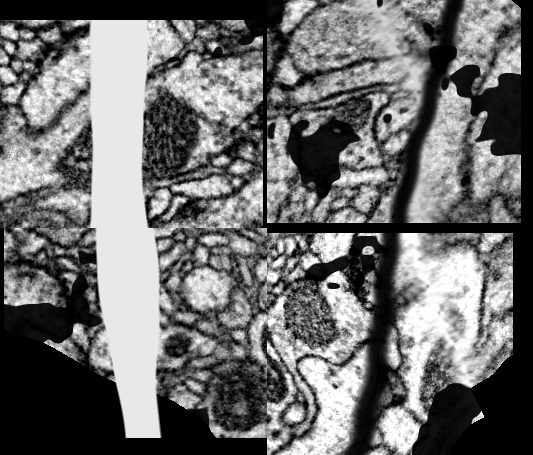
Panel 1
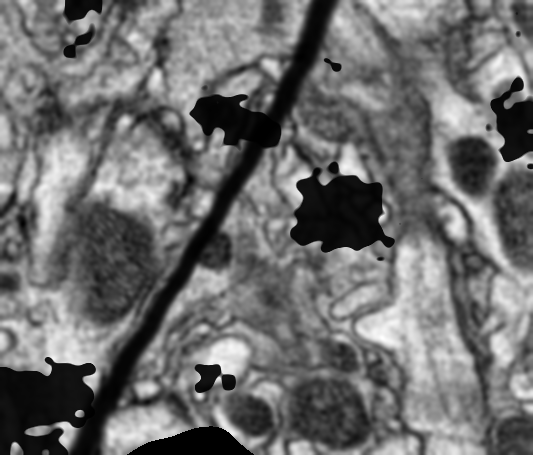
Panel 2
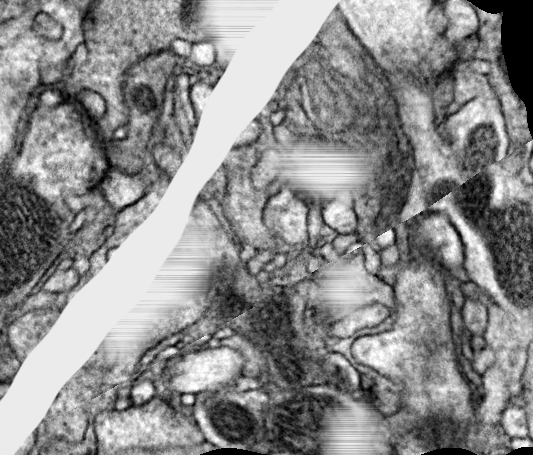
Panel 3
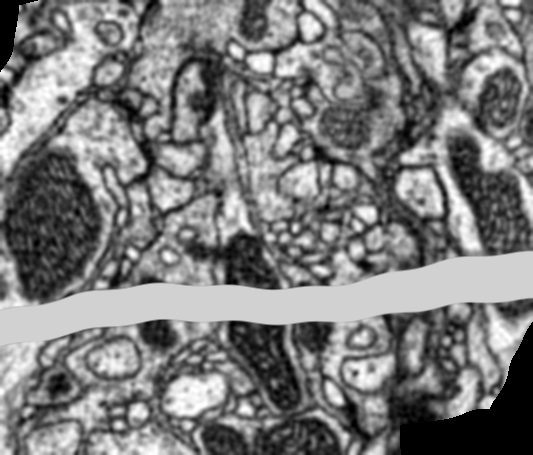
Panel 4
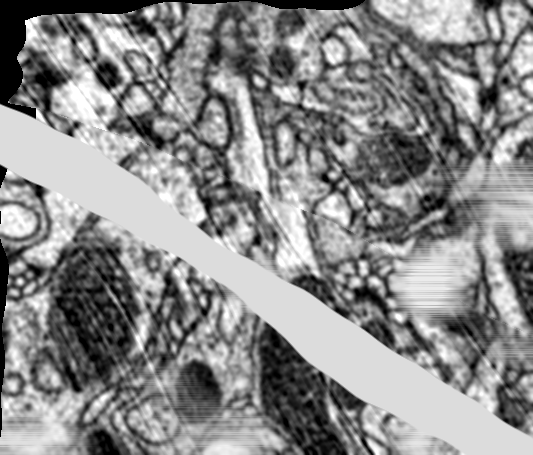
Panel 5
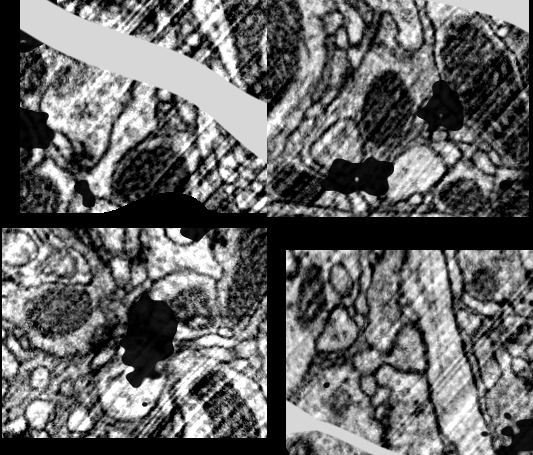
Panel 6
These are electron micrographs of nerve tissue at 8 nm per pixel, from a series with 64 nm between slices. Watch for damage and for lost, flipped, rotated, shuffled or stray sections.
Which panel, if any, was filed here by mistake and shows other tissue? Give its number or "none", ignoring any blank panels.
none

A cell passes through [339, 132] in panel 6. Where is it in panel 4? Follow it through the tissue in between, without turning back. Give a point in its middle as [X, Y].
[119, 358]

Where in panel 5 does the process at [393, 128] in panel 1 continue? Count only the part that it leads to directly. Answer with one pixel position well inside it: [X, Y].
[286, 134]

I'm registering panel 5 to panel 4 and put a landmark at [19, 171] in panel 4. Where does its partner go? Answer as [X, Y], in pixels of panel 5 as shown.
[65, 276]

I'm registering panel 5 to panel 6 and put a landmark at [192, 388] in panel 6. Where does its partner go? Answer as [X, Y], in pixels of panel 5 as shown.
[510, 272]

